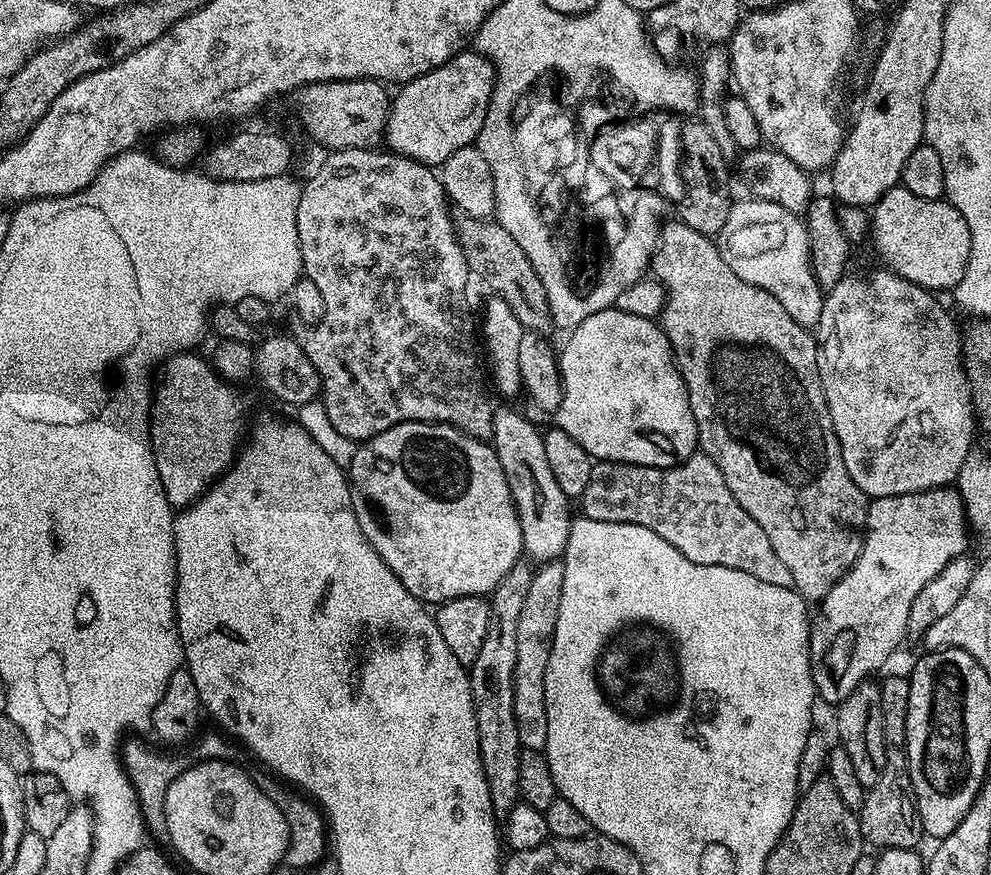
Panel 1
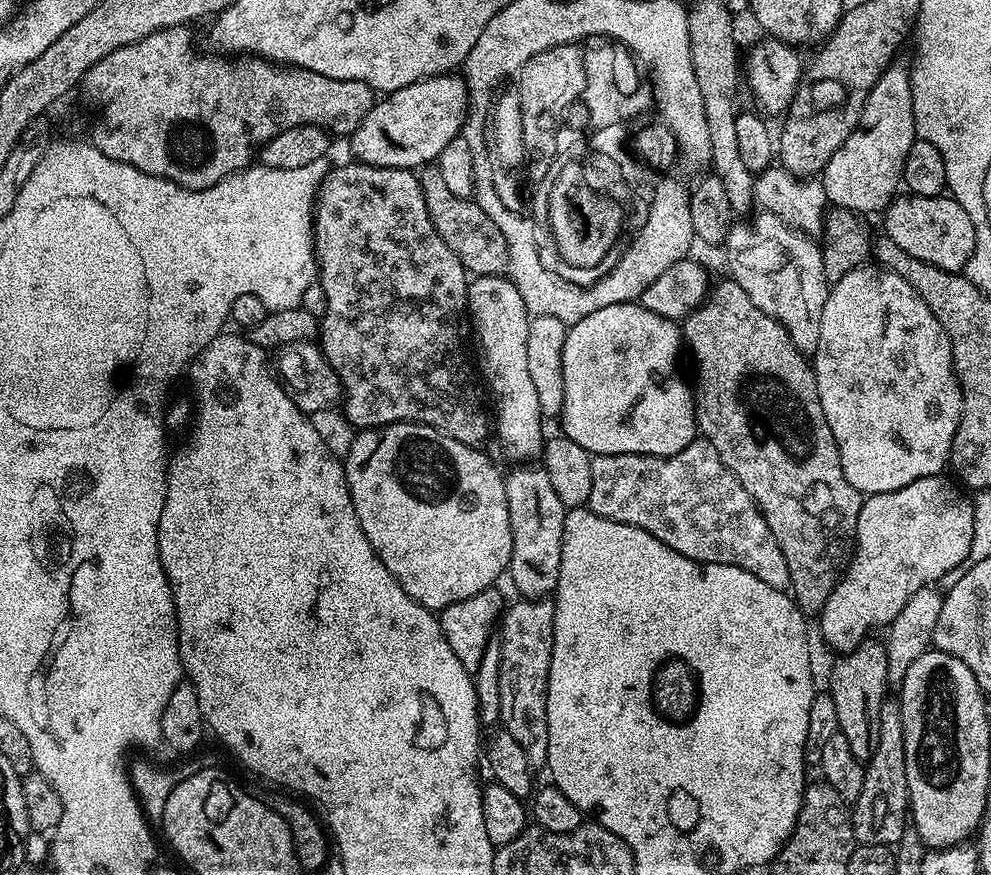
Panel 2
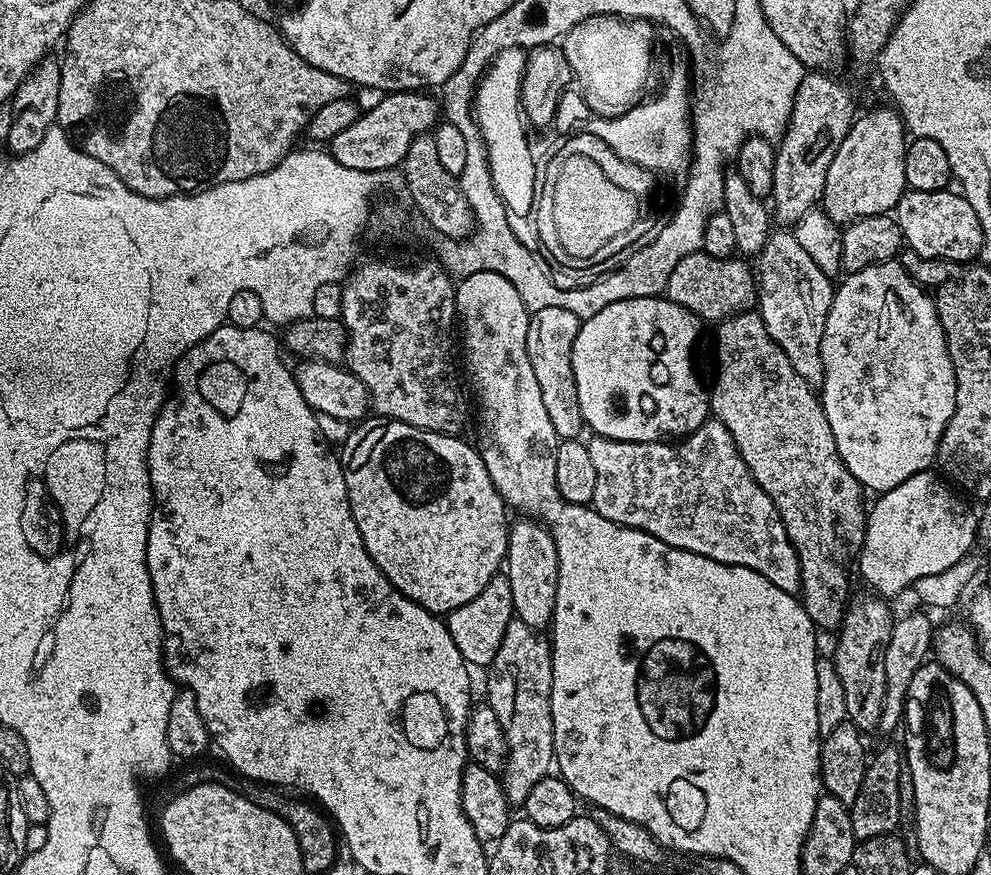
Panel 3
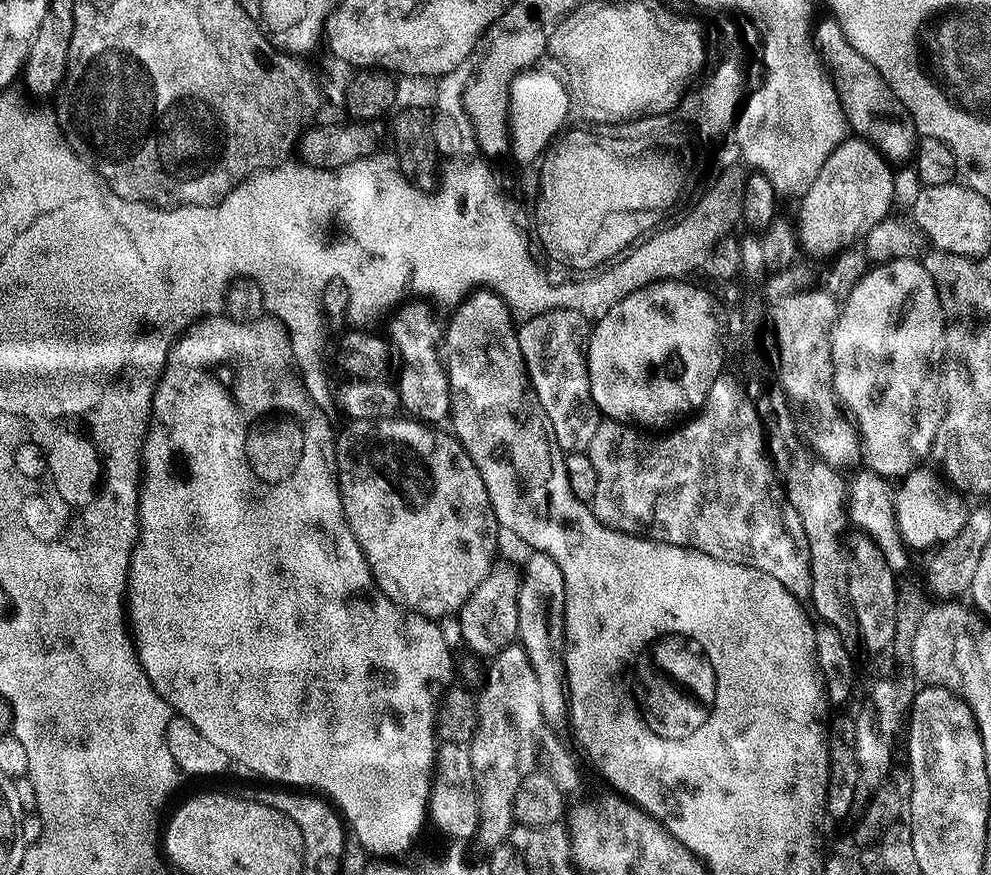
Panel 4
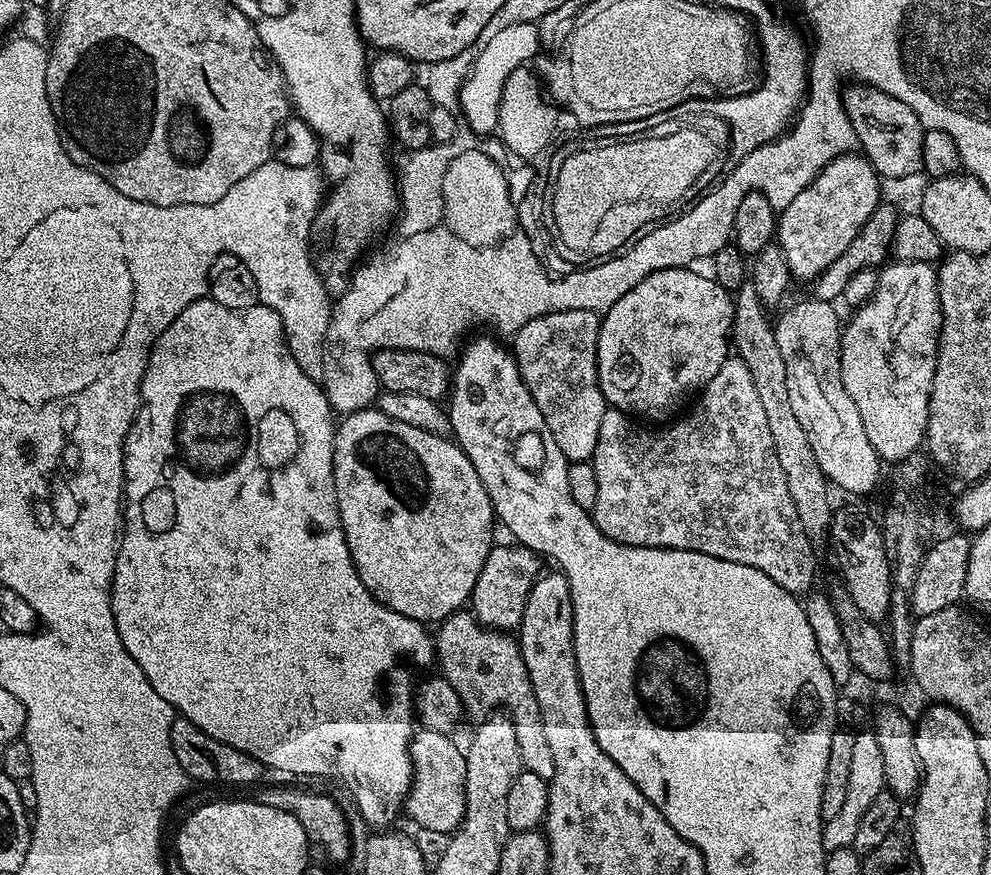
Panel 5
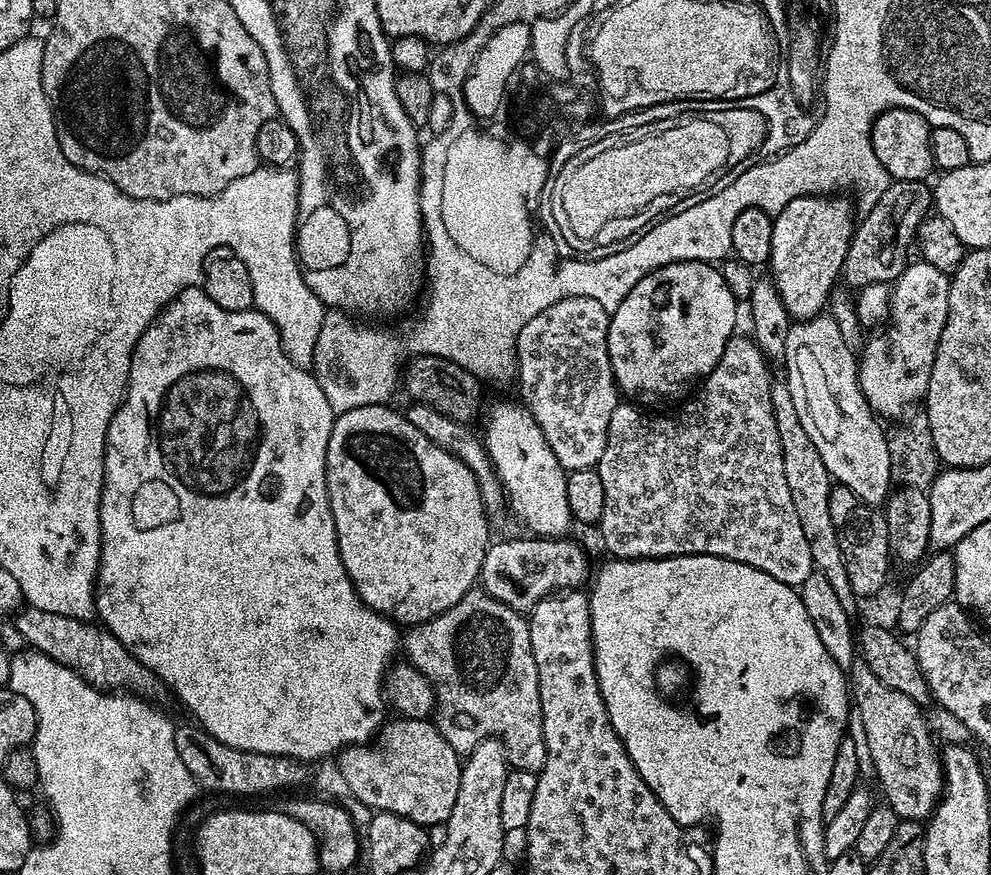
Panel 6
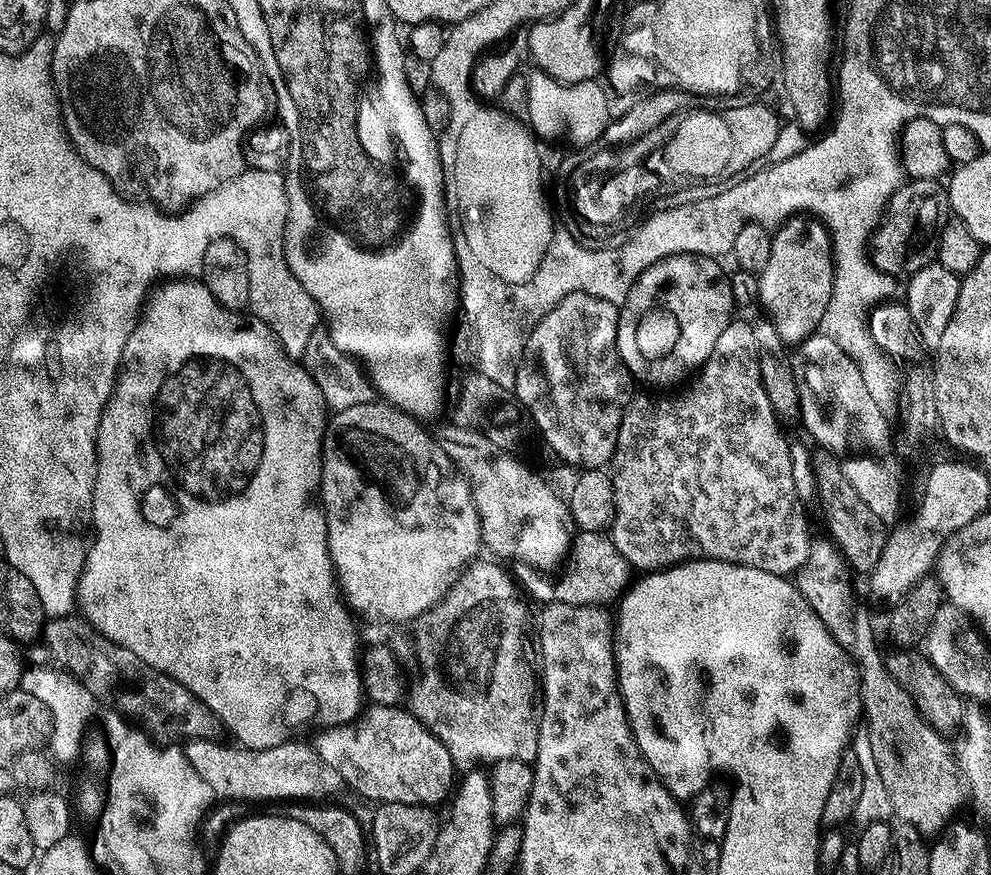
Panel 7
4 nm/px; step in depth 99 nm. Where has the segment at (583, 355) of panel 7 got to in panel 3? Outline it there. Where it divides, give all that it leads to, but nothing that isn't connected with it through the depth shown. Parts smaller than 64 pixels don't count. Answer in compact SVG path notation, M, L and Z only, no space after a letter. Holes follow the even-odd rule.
M546 306L532 312L528 317L526 350L530 366L534 366L534 378L538 378L538 387L542 390L542 403L546 405L546 414L550 414L550 426L554 426L560 440L574 440L581 435L585 427L582 412L578 410L578 386L574 386L574 366L572 351L574 338L582 321L578 314L562 310L562 306Z

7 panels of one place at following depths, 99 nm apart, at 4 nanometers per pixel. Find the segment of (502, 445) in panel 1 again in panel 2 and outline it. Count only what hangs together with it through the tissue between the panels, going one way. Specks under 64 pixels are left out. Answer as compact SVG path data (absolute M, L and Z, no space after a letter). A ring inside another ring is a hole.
M516 466L512 473L504 476L504 489L506 490L506 502L510 510L510 534L512 535L512 553L510 554L510 562L508 563L506 572L510 577L512 575L512 584L517 588L519 595L524 598L544 598L549 594L555 593L556 583L560 577L560 563L562 562L562 534L564 533L564 514L565 506L562 502L558 502L558 494L554 494L553 488L550 486L550 478L546 478L543 467L536 468L520 468L524 466Z

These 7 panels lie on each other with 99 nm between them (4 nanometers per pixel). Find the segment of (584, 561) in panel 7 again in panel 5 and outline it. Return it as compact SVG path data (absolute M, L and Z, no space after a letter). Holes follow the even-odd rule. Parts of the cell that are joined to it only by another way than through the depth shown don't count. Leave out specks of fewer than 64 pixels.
M507 542L488 550L488 557L478 574L478 582L470 597L470 608L485 628L512 630L524 619L524 607L532 592L534 581L541 575L541 557L530 548Z

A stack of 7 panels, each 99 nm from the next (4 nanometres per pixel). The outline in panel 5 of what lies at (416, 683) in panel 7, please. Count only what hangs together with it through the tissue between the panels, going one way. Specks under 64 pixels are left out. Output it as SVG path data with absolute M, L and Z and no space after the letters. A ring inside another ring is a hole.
M459 610L452 615L439 621L440 628L434 632L434 660L440 668L439 675L454 686L458 692L458 698L462 702L465 713L470 717L487 717L495 708L500 708L503 704L508 704L507 719L512 721L516 737L518 738L518 750L520 751L520 763L523 771L538 774L538 778L549 781L554 775L554 750L550 750L550 741L546 738L546 726L542 726L542 710L538 710L538 698L534 686L528 677L526 662L520 653L520 645L515 639L512 640L507 631L493 630L485 628L475 615L468 610Z

